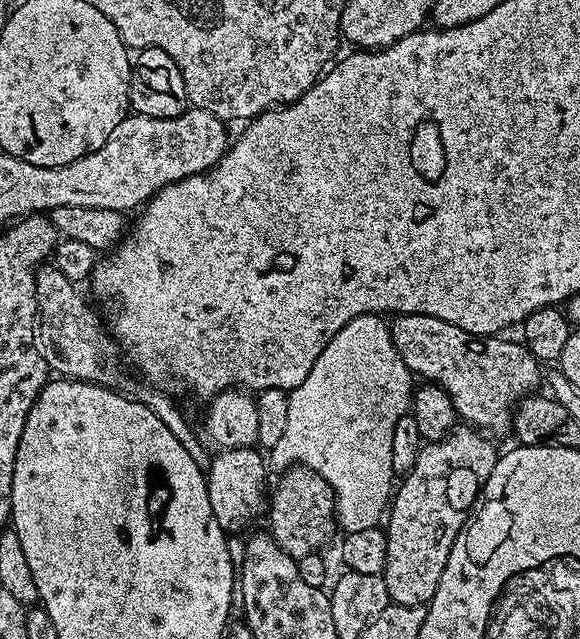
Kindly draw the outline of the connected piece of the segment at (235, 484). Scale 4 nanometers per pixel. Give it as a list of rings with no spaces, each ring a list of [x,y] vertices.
[[[222,449],[217,454],[211,458],[208,472],[212,513],[216,513],[216,521],[220,521],[223,531],[227,533],[242,531],[261,511],[263,514],[264,508],[267,506],[266,475],[268,476],[268,463],[263,452],[258,449],[239,449],[236,451]]]

